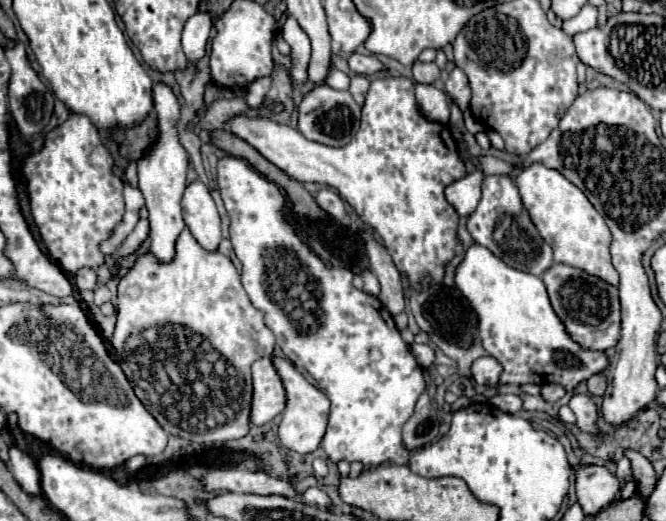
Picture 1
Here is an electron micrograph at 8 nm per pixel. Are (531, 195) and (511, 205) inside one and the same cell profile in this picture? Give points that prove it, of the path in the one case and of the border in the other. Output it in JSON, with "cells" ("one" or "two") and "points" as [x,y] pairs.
{"cells":"two","points":[[515,181],[520,199],[526,208],[527,216],[536,226],[542,239],[552,248],[555,262]]}

